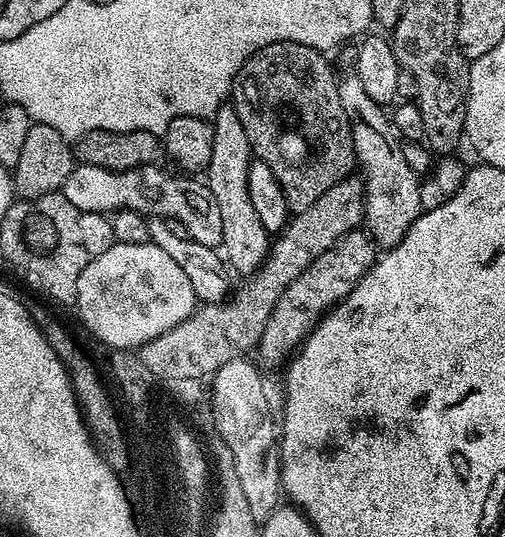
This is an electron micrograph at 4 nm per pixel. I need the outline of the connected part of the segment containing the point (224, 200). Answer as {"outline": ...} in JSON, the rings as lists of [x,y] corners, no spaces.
{"outline":[[[222,107],[211,118],[213,126],[213,142],[211,143],[211,159],[209,168],[204,170],[203,177],[207,182],[213,203],[219,211],[219,219],[223,223],[223,239],[220,248],[228,268],[235,274],[248,275],[265,261],[271,244],[271,234],[259,223],[259,214],[255,211],[255,203],[247,192],[246,175],[249,173],[251,152],[247,134],[243,124],[233,107]]]}

